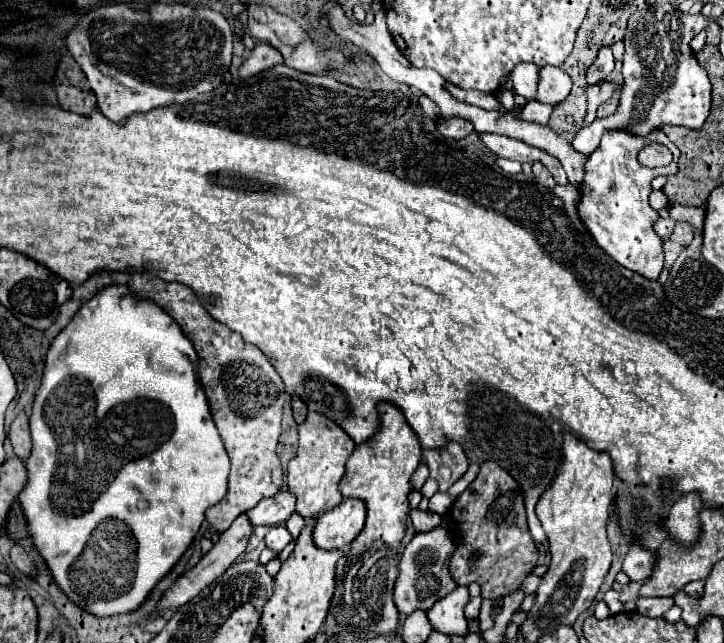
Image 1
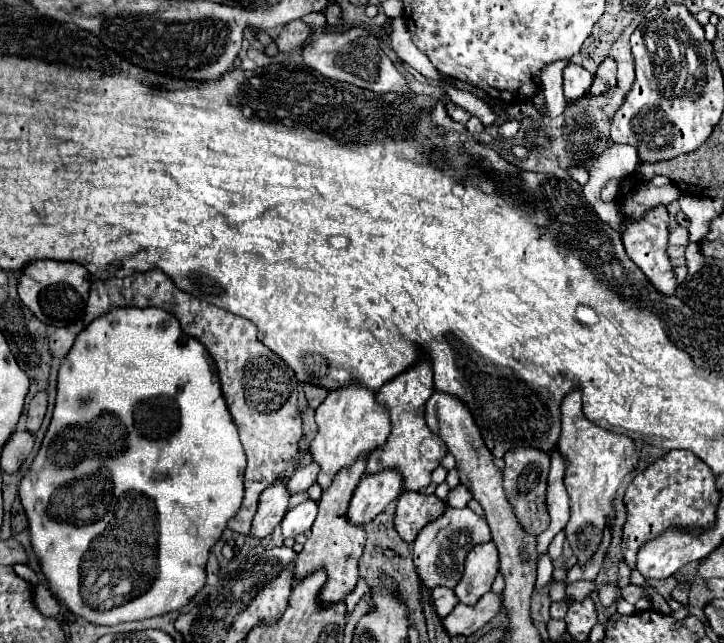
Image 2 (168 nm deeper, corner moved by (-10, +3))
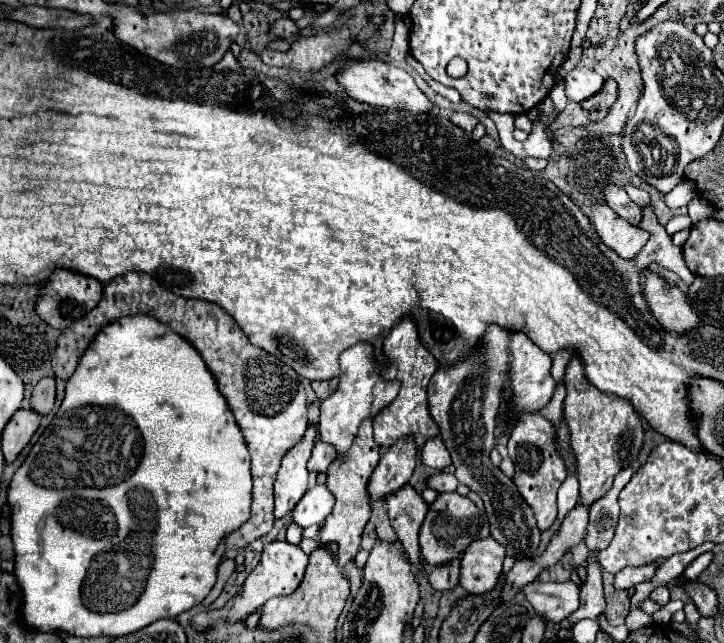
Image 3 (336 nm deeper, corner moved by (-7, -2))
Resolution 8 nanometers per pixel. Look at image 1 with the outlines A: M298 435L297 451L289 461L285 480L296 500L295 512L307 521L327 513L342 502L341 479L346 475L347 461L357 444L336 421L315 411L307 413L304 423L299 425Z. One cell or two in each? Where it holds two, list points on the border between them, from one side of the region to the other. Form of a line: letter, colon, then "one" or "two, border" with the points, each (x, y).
A: one

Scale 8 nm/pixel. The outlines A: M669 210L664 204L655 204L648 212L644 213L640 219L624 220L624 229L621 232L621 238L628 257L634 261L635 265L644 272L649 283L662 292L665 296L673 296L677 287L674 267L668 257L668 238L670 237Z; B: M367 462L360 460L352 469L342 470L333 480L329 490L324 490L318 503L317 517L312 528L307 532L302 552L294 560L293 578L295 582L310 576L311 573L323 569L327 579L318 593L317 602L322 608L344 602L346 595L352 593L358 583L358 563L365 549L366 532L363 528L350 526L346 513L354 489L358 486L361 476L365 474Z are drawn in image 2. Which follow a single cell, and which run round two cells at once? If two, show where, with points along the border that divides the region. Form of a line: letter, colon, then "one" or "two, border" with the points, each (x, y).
A: one
B: one

